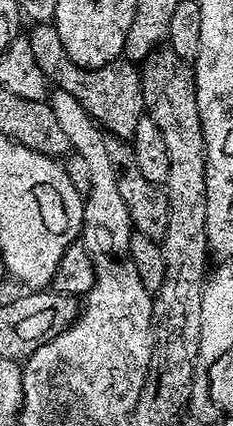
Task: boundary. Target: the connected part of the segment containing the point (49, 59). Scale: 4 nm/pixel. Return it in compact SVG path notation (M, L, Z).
M38 24L33 29L28 34L32 52L36 56L36 64L40 64L47 79L57 89L68 92L68 96L76 96L76 100L84 104L86 111L107 135L123 140L133 139L136 124L140 124L146 109L142 99L142 75L139 69L122 60L105 66L103 70L85 70L68 60L68 52L64 52L64 44L60 44L60 36L53 24Z

